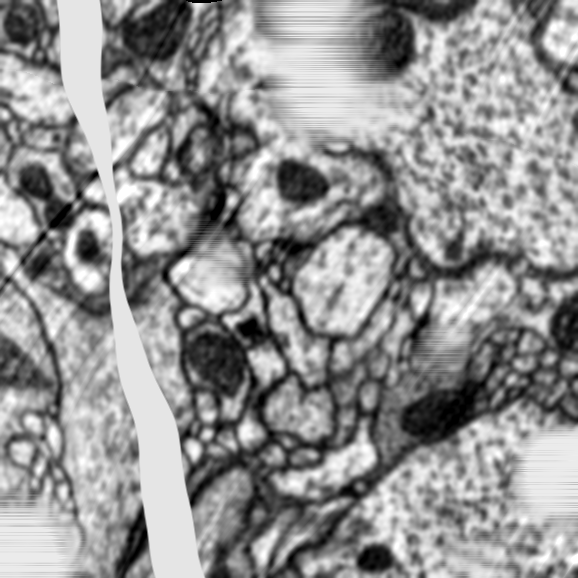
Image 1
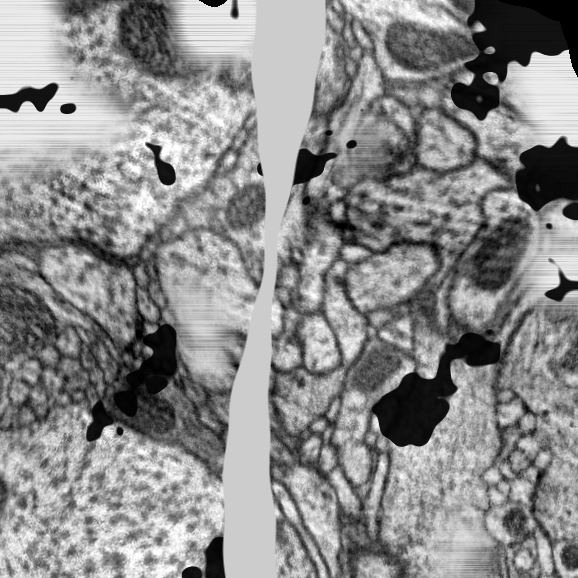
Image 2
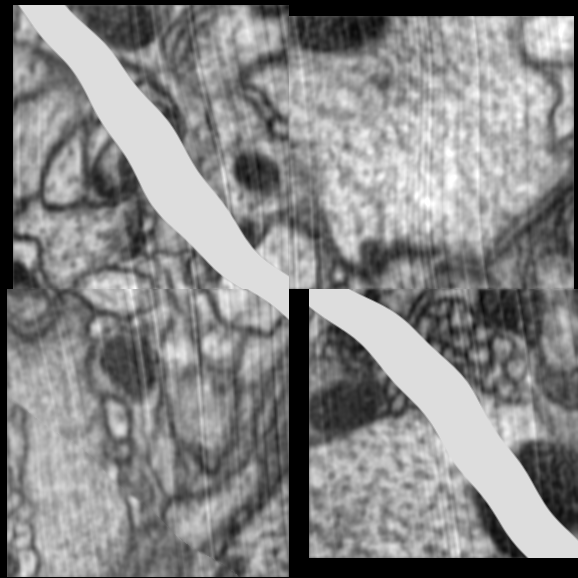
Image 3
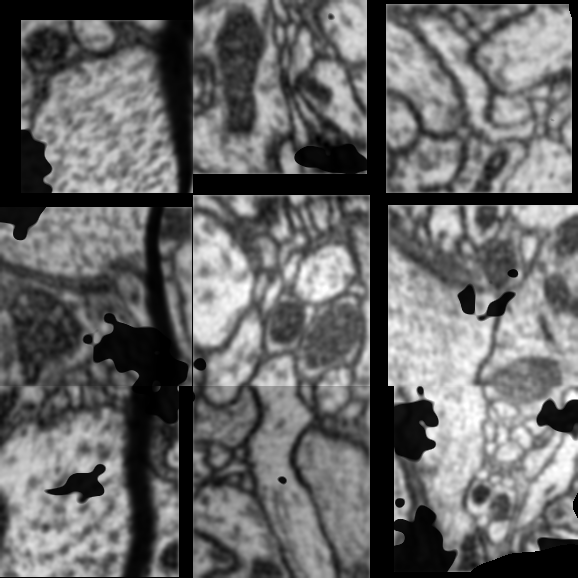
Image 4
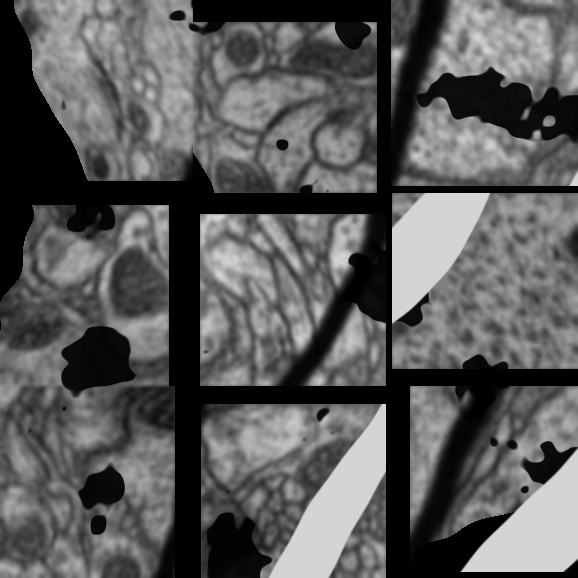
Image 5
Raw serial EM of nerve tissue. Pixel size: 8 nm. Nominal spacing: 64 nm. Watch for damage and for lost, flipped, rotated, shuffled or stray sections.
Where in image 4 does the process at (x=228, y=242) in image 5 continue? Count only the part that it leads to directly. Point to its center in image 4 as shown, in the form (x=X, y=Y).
(x=324, y=272)

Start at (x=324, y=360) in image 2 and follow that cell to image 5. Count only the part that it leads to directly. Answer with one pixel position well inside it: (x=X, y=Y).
(x=323, y=300)

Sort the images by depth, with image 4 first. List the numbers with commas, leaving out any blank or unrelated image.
4, 1, 3, 2, 5

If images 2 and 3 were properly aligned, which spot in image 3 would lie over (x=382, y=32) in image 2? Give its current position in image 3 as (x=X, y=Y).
(x=155, y=21)

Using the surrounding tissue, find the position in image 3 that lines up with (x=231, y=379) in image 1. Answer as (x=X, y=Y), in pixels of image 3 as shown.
(x=142, y=384)

